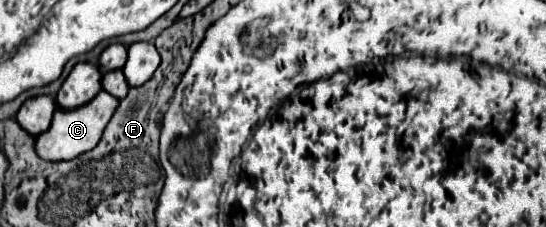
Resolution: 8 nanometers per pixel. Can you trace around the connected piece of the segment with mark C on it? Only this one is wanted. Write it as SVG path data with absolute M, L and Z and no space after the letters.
M99 91L99 95L93 97L93 101L75 107L75 109L57 109L51 121L51 127L47 131L43 131L41 135L37 135L37 155L41 155L41 159L47 161L69 161L75 159L77 155L93 149L99 139L101 133L105 129L105 125L109 123L109 119L113 117L115 109L119 105L119 99L113 97L107 91Z

